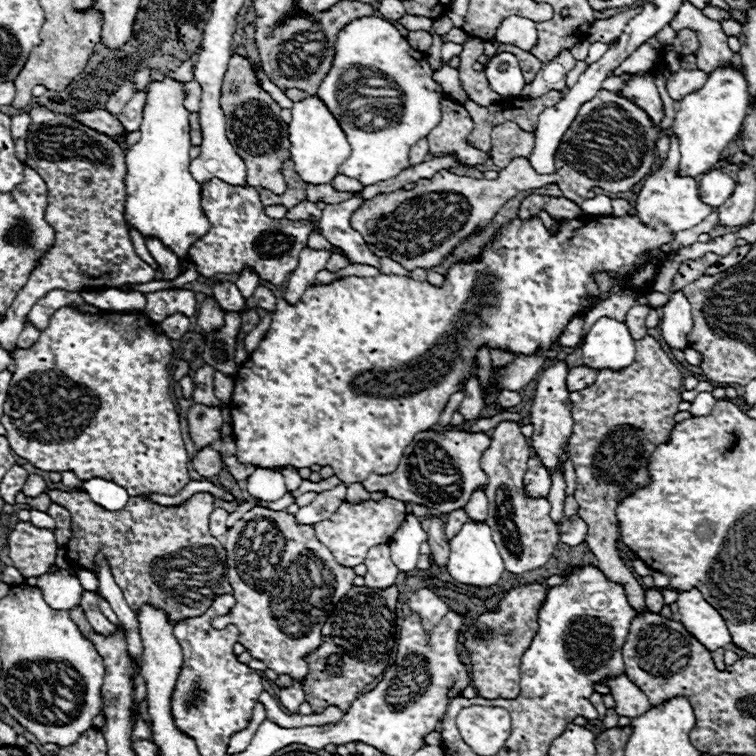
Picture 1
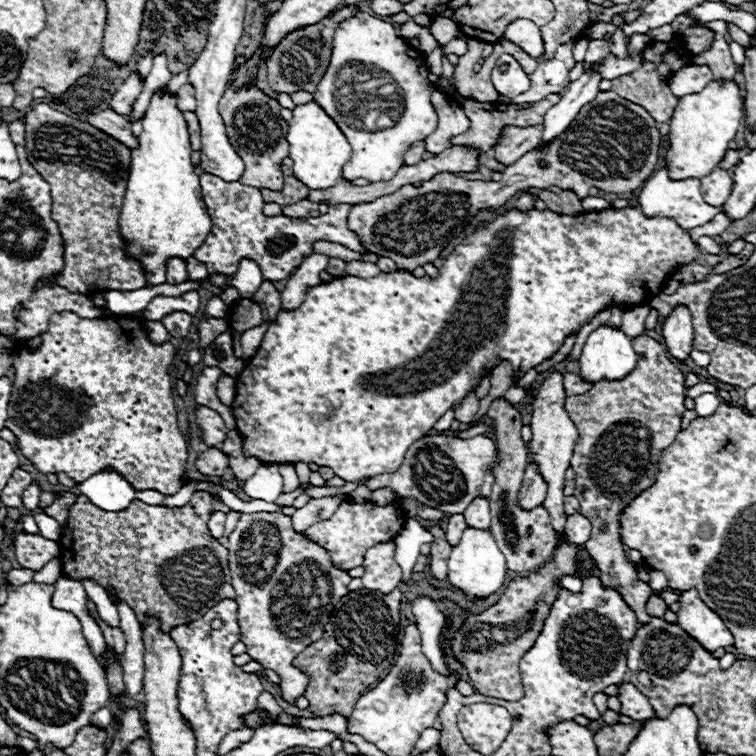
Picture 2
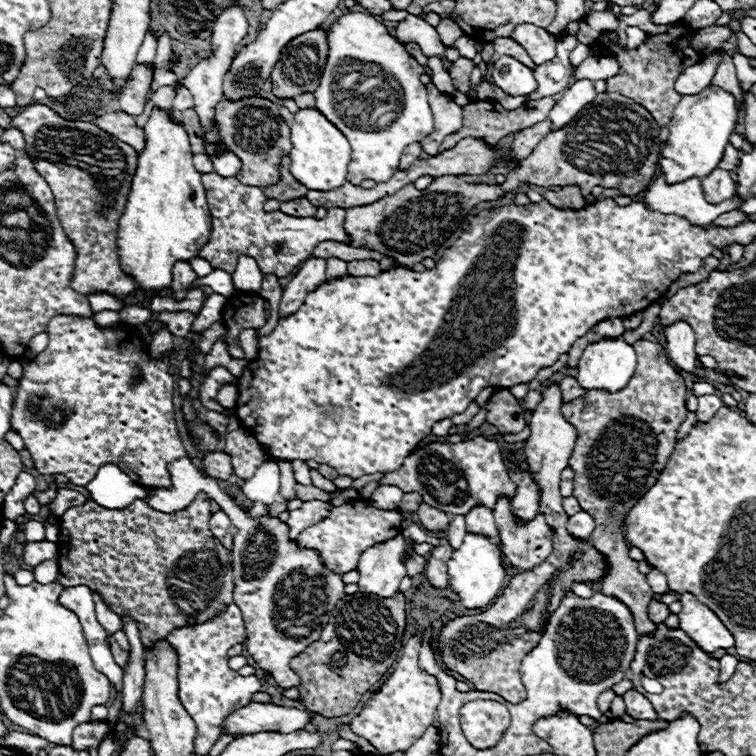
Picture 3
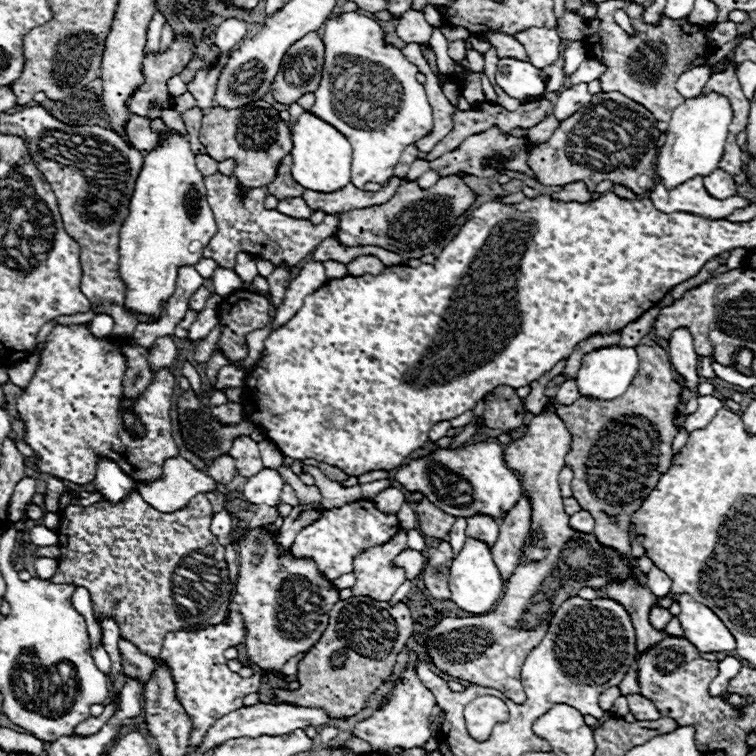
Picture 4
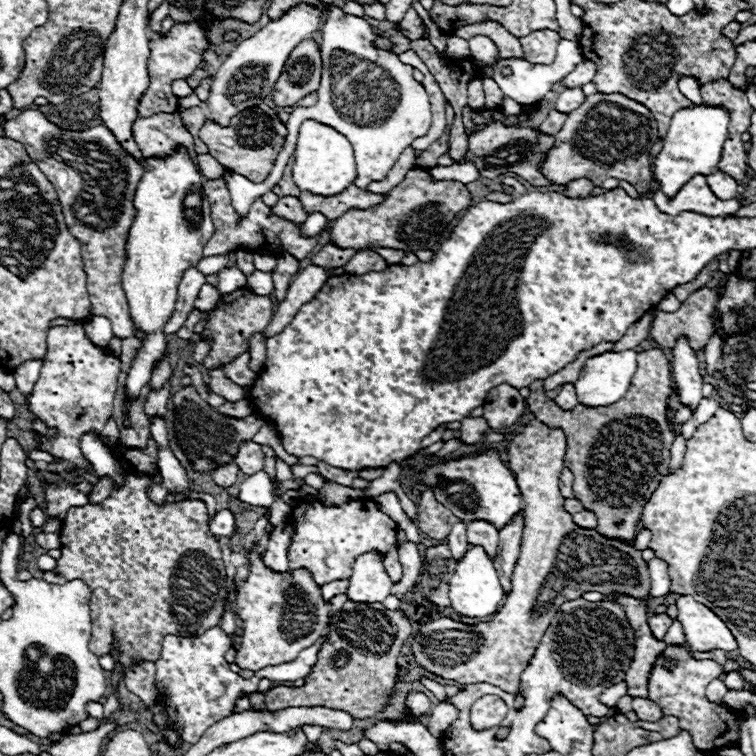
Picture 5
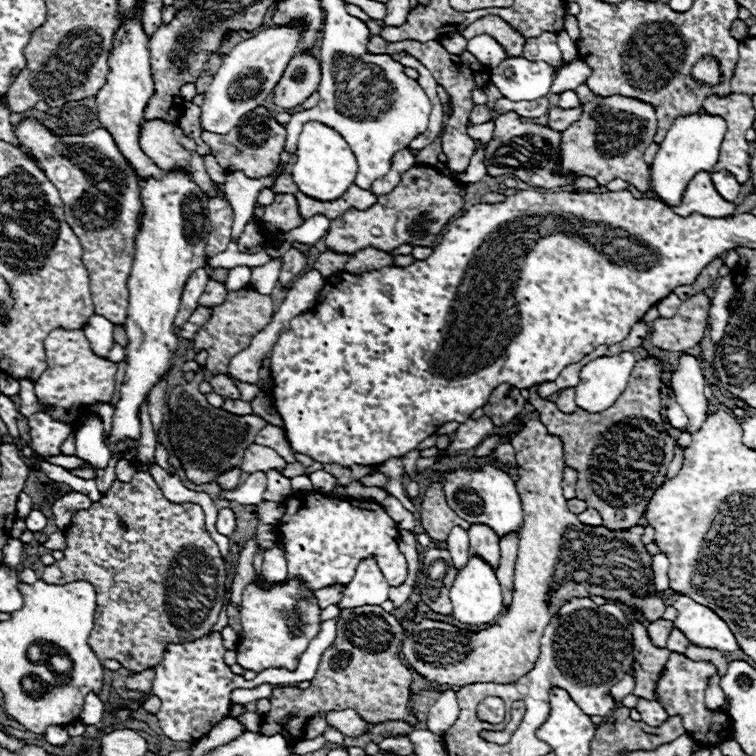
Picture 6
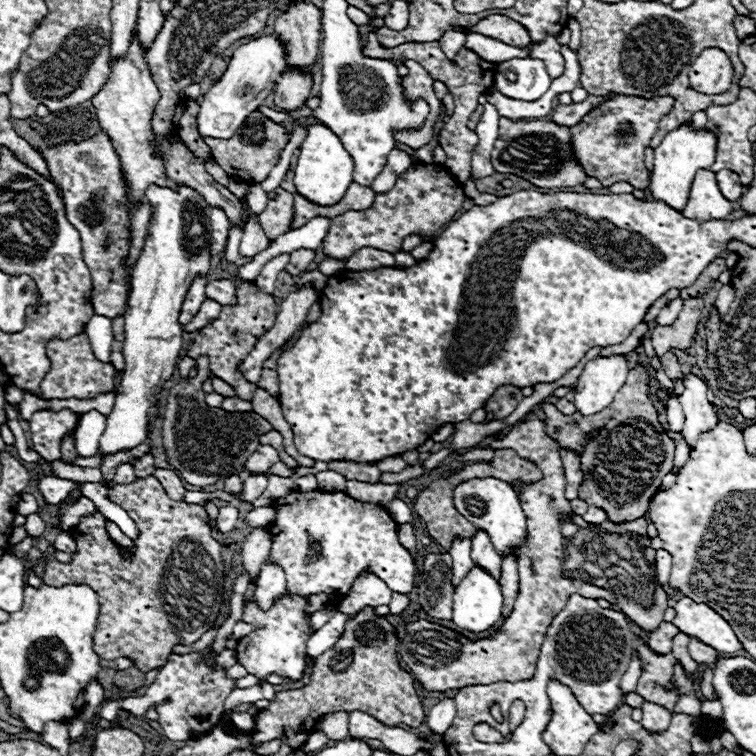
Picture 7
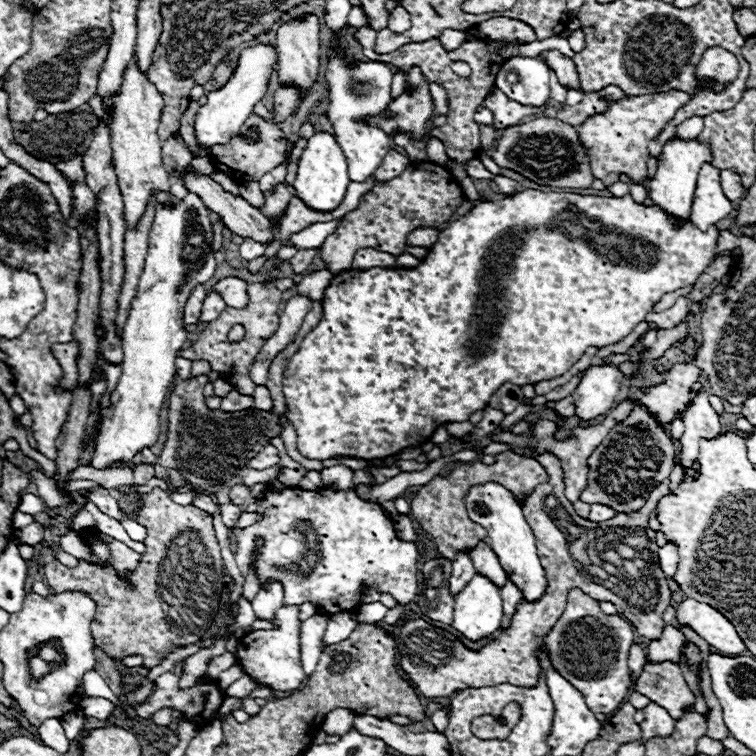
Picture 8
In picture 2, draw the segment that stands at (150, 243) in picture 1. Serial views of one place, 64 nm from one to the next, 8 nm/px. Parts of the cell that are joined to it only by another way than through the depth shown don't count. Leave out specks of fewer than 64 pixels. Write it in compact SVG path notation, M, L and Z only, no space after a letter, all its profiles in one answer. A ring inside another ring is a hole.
M168 260L168 284L182 284L188 280L186 260Z

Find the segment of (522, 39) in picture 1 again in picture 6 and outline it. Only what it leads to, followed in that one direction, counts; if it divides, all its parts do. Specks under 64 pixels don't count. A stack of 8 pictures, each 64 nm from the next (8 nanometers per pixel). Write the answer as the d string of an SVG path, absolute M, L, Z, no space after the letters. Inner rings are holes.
M544 32L538 38L528 38L522 56L528 56L528 60L544 60L556 72L562 66L562 52L556 44L556 34L554 32Z

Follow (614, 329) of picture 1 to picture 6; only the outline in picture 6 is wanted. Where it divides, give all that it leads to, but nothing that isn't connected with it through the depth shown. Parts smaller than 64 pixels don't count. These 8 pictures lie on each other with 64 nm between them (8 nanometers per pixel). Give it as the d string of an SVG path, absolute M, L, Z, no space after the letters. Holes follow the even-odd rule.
M622 352L616 356L600 356L588 362L580 372L580 384L576 386L576 404L586 412L602 412L616 402L628 384L628 376L636 364L632 352Z

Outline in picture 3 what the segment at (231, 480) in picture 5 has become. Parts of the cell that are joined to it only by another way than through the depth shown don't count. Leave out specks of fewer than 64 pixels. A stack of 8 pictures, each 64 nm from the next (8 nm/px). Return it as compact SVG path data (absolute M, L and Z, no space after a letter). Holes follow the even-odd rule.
M210 452L202 458L202 470L216 480L228 480L234 474L232 458L224 452Z

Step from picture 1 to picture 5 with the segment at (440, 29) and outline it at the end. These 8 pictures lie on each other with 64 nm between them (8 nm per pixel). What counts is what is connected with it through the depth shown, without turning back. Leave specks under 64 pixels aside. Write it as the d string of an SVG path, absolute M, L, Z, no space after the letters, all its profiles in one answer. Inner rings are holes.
M484 20L484 22L476 22L476 24L468 24L468 28L458 28L454 32L454 36L460 36L464 40L470 40L472 36L484 34L488 38L492 38L492 42L498 46L500 58L523 58L524 52L520 38L512 36L500 22L494 20Z

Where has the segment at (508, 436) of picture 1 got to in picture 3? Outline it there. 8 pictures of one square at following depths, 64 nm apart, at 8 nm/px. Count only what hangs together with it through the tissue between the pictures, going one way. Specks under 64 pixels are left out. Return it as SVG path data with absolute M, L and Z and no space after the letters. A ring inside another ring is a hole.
M498 388L486 404L486 422L496 426L500 434L516 434L526 426L524 408L508 388ZM498 500L494 508L494 520L504 544L504 552L514 568L528 570L546 560L552 552L552 534L542 514L536 514L526 526L516 526L514 516L510 514L510 502Z

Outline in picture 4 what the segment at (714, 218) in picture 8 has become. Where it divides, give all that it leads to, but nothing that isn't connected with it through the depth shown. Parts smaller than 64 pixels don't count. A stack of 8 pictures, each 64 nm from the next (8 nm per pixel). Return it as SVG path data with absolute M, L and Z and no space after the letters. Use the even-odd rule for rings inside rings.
M690 178L674 190L666 190L662 184L658 184L654 190L650 190L648 198L660 212L690 212L704 218L724 218L734 210L750 204L742 196L732 196L728 200L712 198L706 192L702 178Z

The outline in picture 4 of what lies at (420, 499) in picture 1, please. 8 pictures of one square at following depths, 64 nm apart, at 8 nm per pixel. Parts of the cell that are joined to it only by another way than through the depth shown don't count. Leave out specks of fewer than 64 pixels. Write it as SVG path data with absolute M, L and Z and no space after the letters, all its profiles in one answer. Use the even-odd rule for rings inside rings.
M478 442L458 450L440 448L426 458L412 460L408 466L402 466L394 474L394 480L410 492L422 492L432 500L432 504L444 508L444 512L464 518L486 514L494 520L504 520L522 496L522 486L518 478L506 466L502 458L502 448L494 442Z

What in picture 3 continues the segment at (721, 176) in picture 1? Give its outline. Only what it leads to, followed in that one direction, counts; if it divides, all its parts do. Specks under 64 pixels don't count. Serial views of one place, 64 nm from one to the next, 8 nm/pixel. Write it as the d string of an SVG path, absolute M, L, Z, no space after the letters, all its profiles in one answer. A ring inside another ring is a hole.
M720 168L712 170L708 176L702 178L702 188L704 188L704 196L708 196L708 200L716 204L736 194L736 182L732 180L730 172L724 172Z

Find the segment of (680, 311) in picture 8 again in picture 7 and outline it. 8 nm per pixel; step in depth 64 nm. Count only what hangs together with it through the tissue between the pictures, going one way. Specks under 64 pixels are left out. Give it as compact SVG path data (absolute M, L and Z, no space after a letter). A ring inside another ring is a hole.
M678 298L678 300L674 300L674 302L670 302L666 308L662 308L660 310L660 314L656 316L656 324L662 324L662 326L666 326L666 324L672 324L672 320L676 320L678 318L678 314L680 314L680 308L684 306L684 300L682 298Z

